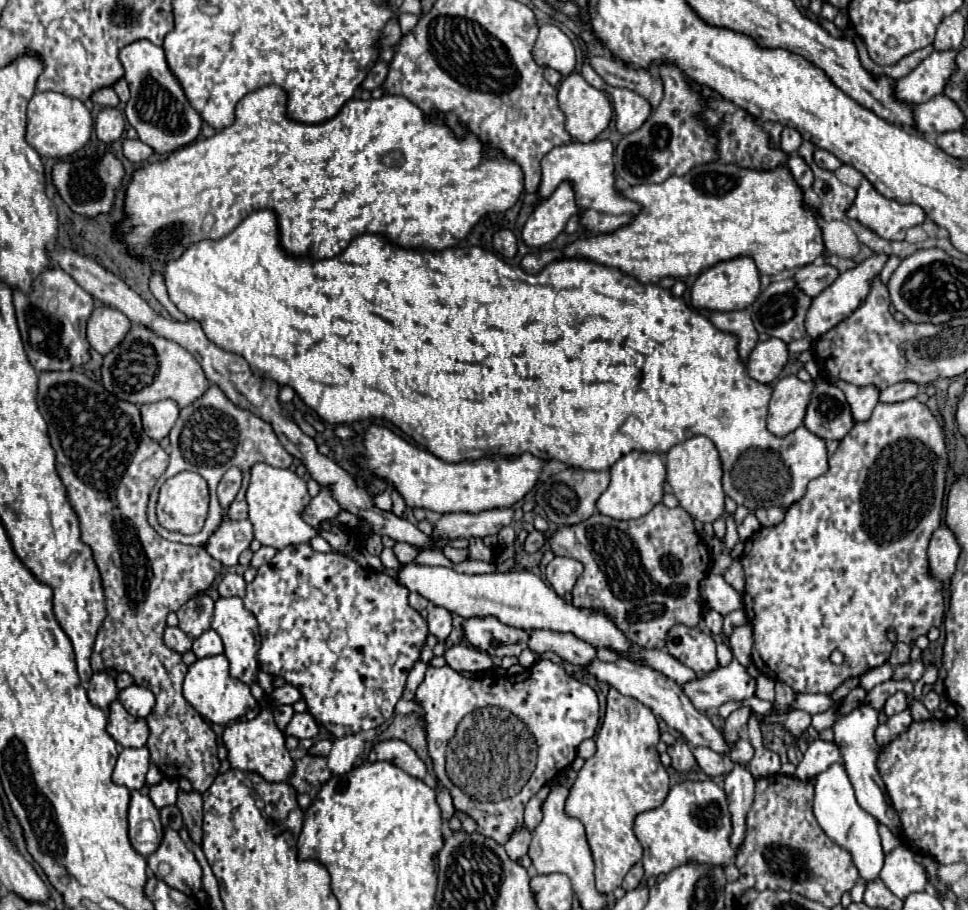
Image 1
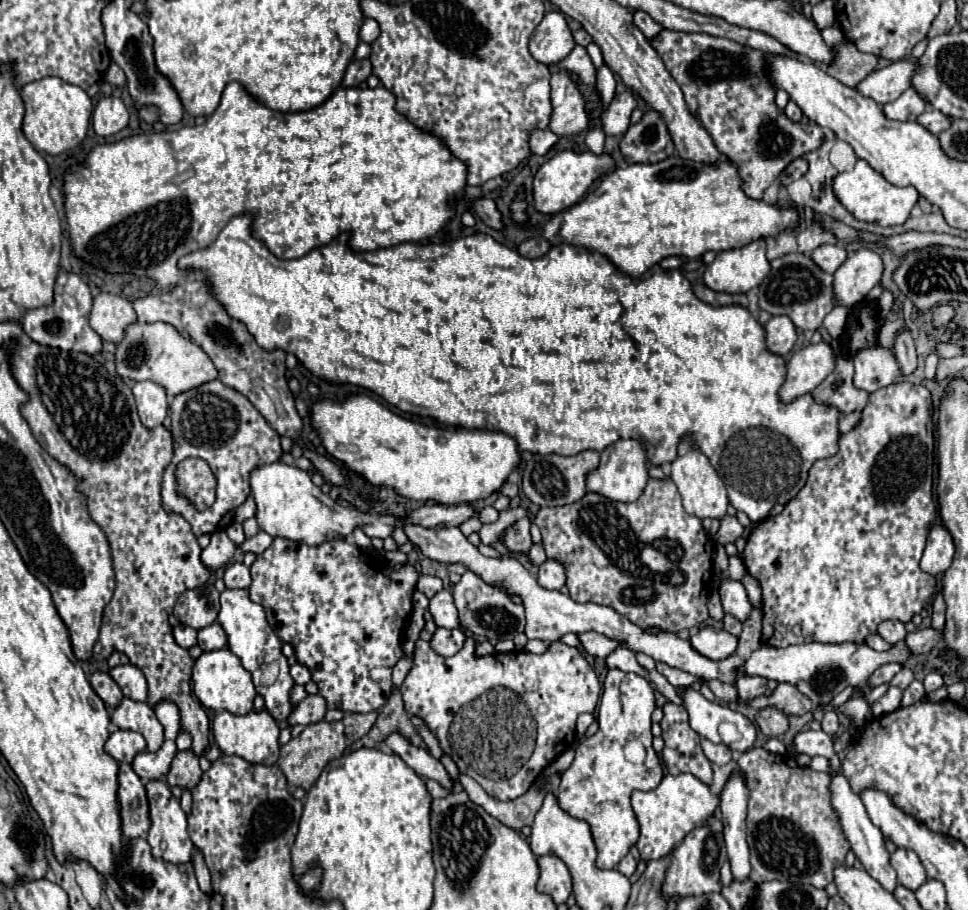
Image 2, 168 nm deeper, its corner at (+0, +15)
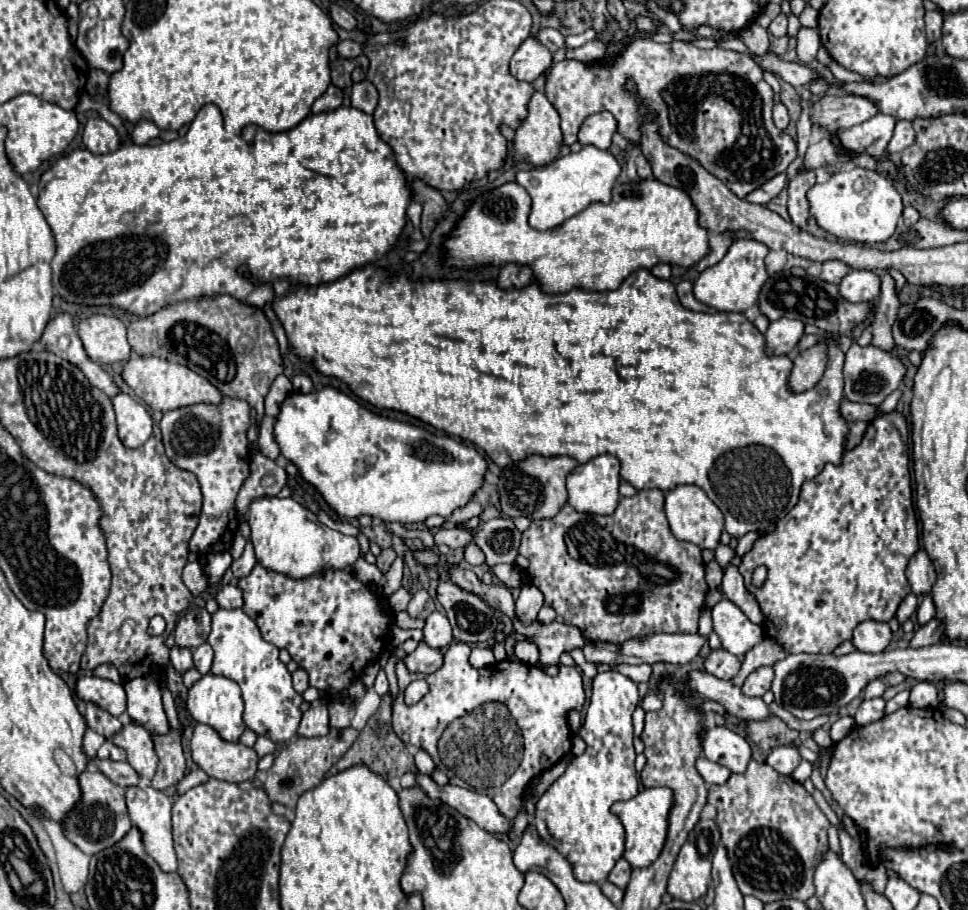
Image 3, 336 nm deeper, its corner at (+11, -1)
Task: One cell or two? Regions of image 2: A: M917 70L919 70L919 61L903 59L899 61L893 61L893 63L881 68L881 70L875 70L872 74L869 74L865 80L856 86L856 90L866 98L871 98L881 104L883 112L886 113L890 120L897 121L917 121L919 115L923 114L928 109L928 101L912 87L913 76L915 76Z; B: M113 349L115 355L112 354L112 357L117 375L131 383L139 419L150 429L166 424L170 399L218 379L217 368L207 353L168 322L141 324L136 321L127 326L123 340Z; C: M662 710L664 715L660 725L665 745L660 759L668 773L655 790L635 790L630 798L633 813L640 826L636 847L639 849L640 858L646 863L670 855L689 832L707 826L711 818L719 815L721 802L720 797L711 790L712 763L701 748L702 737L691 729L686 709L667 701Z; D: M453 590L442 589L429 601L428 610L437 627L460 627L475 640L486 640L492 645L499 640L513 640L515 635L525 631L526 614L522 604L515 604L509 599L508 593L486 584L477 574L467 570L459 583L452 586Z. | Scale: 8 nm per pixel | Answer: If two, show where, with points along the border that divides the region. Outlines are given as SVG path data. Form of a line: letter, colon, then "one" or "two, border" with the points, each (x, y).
A: two, border (911, 87), (908, 87), (894, 99), (882, 105)
B: two, border (131, 384), (134, 381), (141, 380), (154, 381), (164, 389), (169, 399)
C: two, border (668, 773), (673, 775), (684, 772), (692, 773), (709, 785)
D: two, border (452, 592), (456, 609), (460, 626)

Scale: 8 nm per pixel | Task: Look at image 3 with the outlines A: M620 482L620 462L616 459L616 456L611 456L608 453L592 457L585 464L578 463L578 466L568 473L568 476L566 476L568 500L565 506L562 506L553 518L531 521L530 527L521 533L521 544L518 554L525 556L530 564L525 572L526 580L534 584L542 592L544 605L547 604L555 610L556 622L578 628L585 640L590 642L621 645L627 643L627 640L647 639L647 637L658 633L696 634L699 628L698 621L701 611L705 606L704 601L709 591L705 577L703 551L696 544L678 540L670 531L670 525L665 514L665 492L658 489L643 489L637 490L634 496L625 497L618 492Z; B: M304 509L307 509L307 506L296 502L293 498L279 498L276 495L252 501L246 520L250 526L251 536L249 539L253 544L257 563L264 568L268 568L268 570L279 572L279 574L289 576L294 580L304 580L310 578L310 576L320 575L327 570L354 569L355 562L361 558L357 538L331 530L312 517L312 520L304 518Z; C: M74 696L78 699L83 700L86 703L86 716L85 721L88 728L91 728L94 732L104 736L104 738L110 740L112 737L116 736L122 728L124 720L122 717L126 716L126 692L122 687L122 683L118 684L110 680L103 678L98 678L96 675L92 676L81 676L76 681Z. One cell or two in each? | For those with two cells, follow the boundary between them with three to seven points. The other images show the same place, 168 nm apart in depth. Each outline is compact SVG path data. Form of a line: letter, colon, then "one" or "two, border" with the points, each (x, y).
A: two, border (620, 494), (613, 512), (609, 514), (577, 511), (567, 503)
B: one
C: two, border (86, 704), (88, 702), (94, 703), (105, 711), (121, 718)

